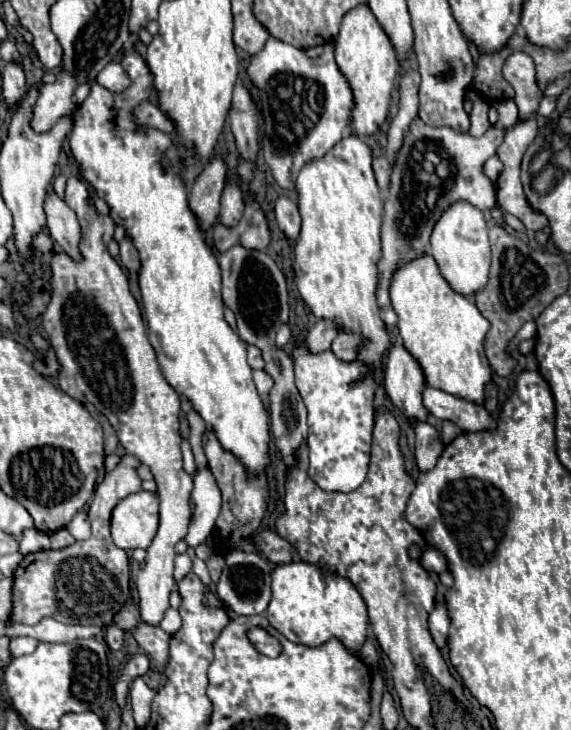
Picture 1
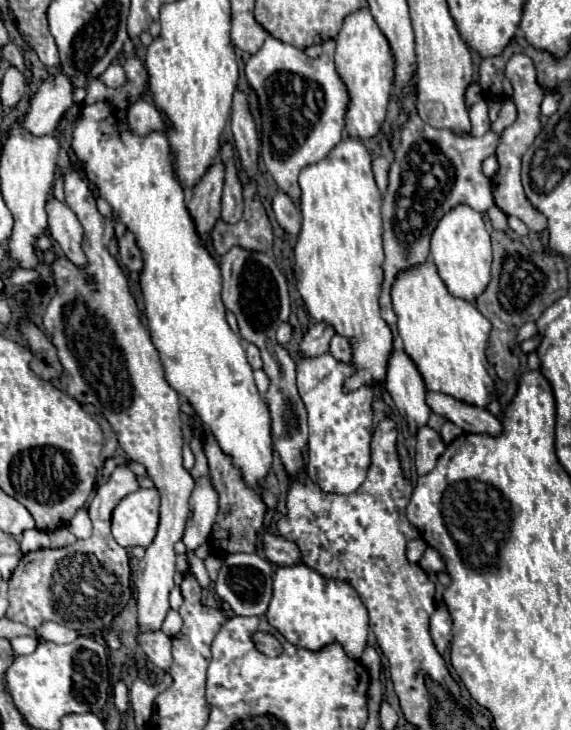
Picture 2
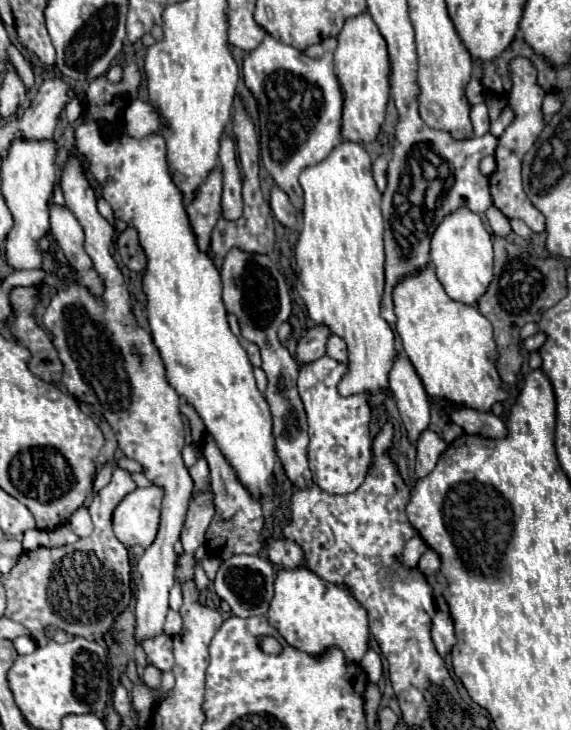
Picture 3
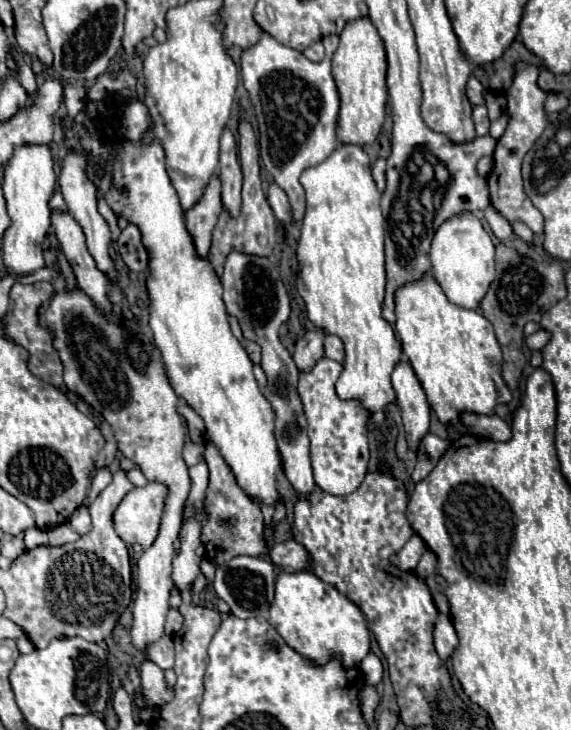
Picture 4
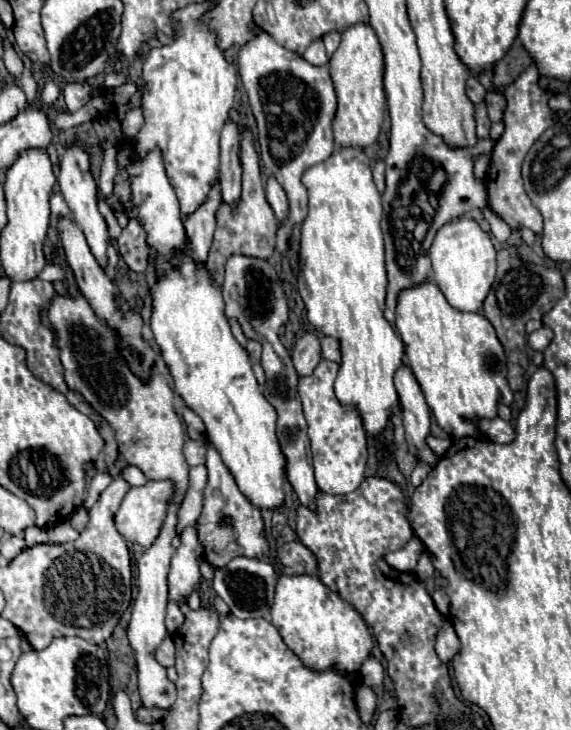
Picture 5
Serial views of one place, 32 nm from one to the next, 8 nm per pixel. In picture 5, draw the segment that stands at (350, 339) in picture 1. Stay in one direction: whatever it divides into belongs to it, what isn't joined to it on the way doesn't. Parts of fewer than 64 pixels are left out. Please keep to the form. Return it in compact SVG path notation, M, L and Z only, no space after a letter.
M330 336L322 338L322 358L340 362L340 342L336 338L330 338Z

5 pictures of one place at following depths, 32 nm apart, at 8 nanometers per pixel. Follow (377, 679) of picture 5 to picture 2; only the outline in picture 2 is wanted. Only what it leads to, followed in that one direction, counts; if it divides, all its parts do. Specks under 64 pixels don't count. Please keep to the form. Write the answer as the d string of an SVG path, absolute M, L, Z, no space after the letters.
M367 645L362 657L361 662L367 667L372 680L379 679L381 674L381 659L374 647Z

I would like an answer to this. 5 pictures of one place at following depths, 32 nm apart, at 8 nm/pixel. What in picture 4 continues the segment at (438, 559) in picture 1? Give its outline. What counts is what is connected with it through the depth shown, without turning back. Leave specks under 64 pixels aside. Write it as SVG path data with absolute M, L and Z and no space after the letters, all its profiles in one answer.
M430 550L424 552L415 572L420 578L428 578L428 576L432 576L432 574L436 572L436 556L434 556Z

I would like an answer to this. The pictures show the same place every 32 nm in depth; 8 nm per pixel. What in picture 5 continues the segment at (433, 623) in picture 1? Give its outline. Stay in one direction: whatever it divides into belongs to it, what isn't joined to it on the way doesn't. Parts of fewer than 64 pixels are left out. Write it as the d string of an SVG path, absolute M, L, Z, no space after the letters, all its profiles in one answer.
M448 618L442 620L442 626L438 628L436 634L436 654L442 662L452 660L452 656L460 650L460 640L452 628L452 622Z

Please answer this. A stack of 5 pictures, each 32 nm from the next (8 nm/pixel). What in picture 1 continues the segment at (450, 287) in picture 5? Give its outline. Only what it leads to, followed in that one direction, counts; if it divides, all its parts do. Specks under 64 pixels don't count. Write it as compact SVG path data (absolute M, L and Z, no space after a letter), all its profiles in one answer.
M456 200L456 204L450 204L450 208L446 208L440 220L434 224L430 236L430 254L438 262L442 276L456 292L464 296L478 292L488 282L490 268L490 242L484 212L466 200Z

